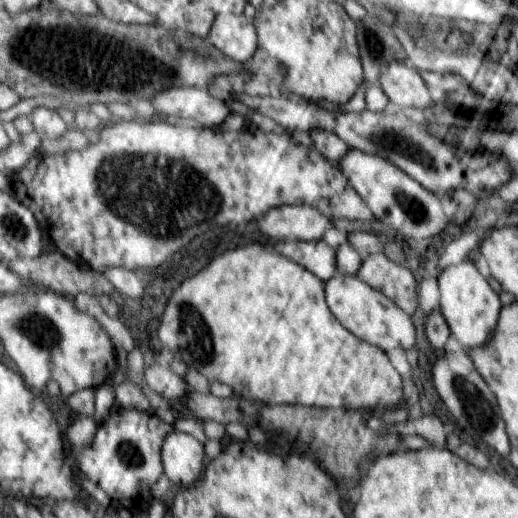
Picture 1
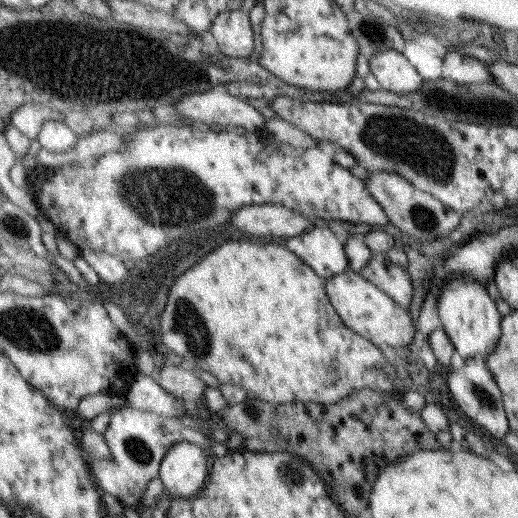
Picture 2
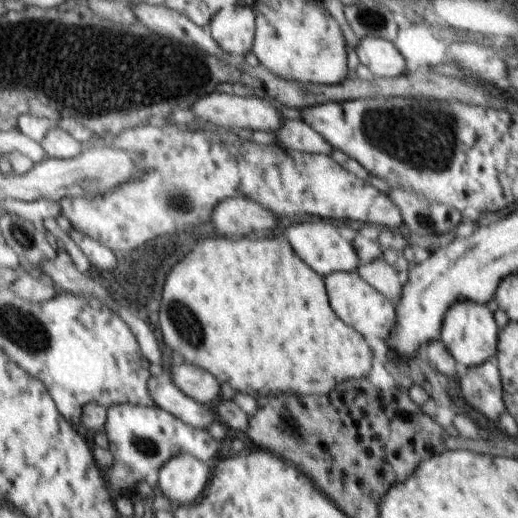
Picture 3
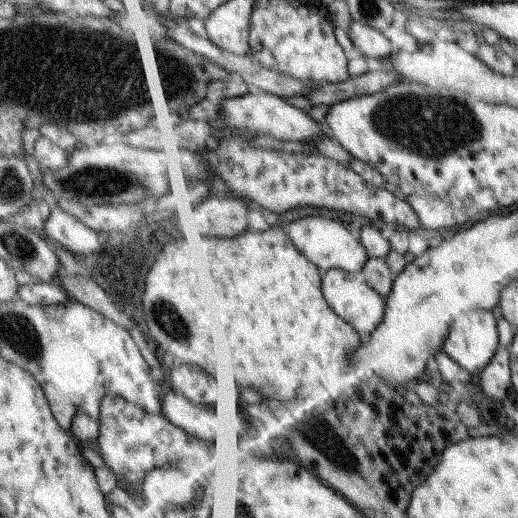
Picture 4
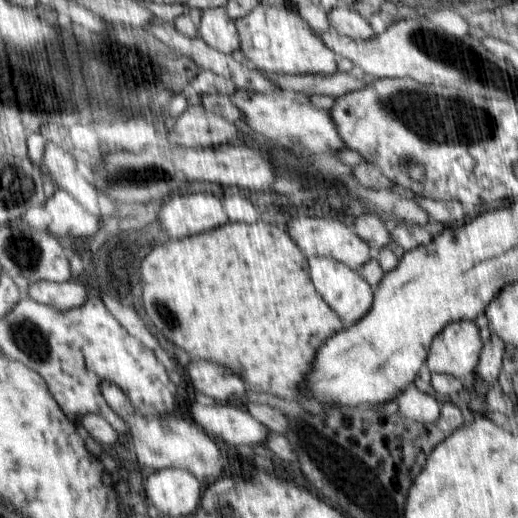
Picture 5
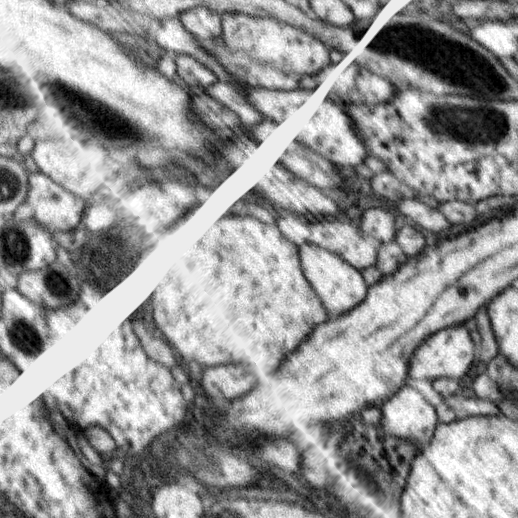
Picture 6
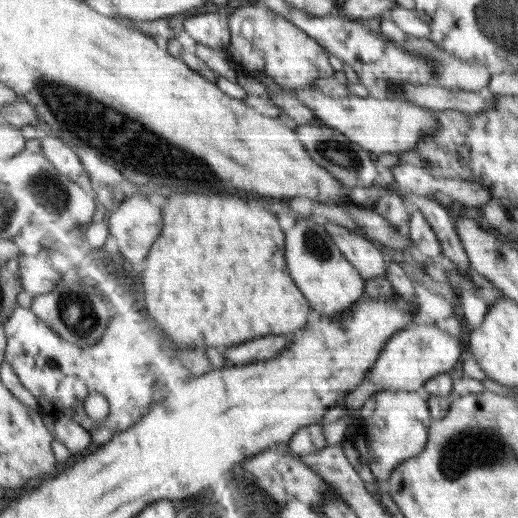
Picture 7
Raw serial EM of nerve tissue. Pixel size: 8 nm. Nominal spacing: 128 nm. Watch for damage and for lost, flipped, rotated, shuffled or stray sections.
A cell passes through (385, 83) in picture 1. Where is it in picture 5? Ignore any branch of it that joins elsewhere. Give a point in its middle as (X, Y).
(350, 24)

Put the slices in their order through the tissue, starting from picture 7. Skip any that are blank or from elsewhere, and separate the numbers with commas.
7, 6, 5, 4, 3, 2, 1

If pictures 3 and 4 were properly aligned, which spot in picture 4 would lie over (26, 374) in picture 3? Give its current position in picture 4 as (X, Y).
(18, 377)

